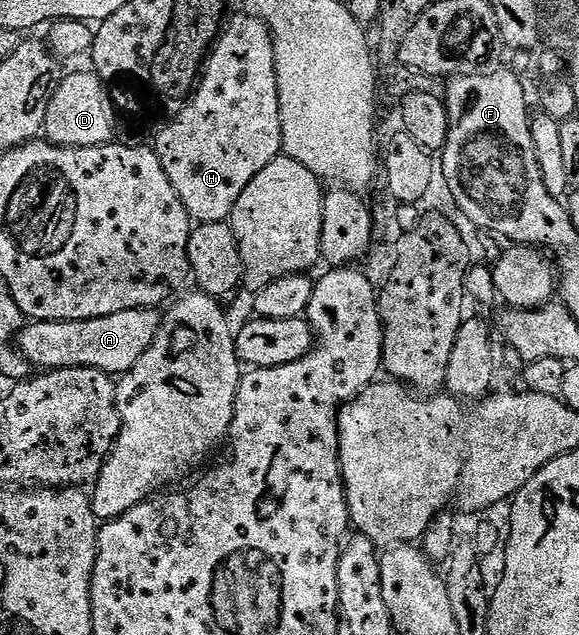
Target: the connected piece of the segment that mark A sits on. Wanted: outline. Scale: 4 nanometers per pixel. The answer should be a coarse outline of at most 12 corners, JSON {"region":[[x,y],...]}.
{"region":[[157,308],[35,320],[16,346],[34,369],[124,374],[155,342]]}

